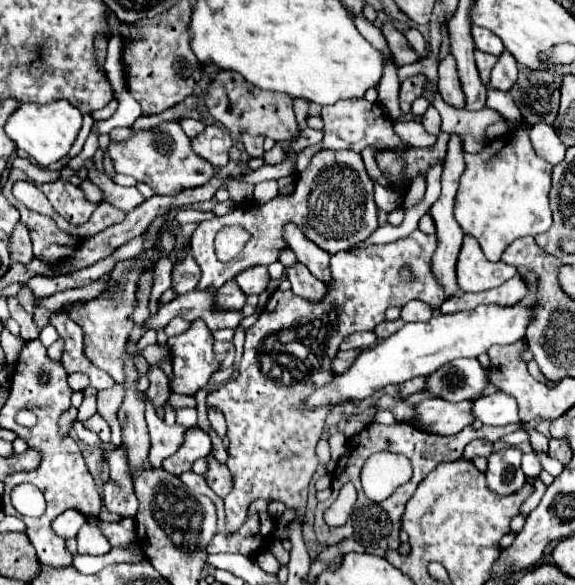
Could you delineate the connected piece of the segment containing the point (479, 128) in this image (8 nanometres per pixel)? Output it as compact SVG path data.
M427 78L425 80L425 90L433 92L433 106L439 110L443 126L443 132L449 134L459 134L463 138L463 148L467 154L477 154L479 150L483 150L487 138L485 138L485 128L489 124L495 122L505 122L509 126L509 130L529 130L531 126L521 118L521 120L509 120L505 116L501 116L497 110L493 108L483 108L479 112L469 112L463 108L455 108L455 106L447 106L447 102L439 96L437 90L433 90L433 82Z

